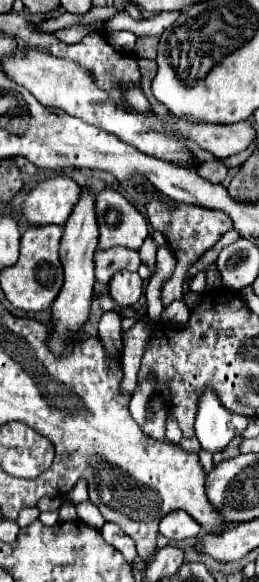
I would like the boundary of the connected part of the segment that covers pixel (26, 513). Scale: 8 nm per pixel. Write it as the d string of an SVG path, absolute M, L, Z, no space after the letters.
M26 506L26 508L22 508L20 514L18 514L18 524L20 524L20 528L30 526L32 520L38 518L38 514L40 514L40 510L38 510L36 506Z

